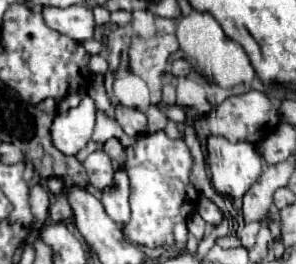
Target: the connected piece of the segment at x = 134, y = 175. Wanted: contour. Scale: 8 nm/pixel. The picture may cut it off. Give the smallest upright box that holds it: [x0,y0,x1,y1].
[123,131,199,247]

